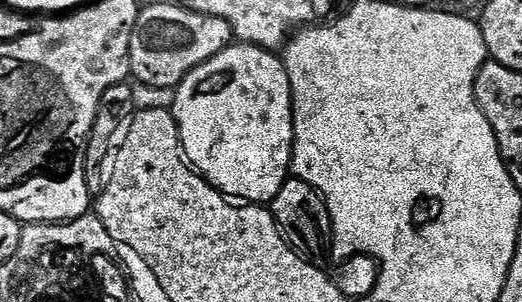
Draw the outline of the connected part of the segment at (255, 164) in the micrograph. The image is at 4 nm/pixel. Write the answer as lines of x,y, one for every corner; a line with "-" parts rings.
231,43
230,47
224,49
220,54
216,54
208,62
204,62
199,68
186,75
174,93
174,106
172,109
174,121
178,124
178,137
182,143
182,155
186,157
190,167
199,176
204,177
223,196
233,198
238,202
259,206
269,205
270,201
276,198
276,194
280,194
280,186
284,186
284,182
291,175
292,157
294,155
294,99
288,82
286,65
279,57
277,60
274,56
277,55
273,51
257,48
254,44

